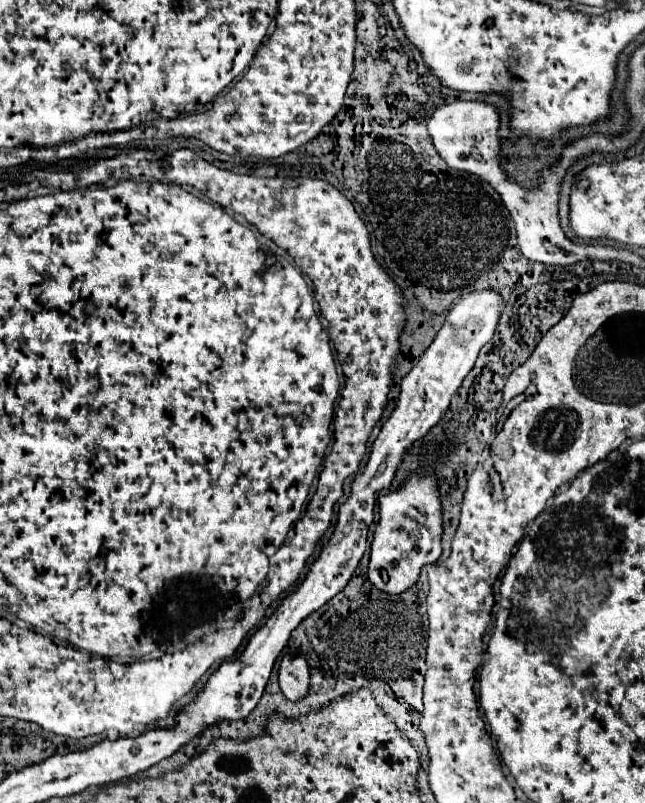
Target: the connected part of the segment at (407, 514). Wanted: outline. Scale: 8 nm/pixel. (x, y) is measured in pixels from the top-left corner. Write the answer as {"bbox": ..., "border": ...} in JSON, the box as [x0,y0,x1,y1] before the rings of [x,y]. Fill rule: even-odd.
{"bbox":[369,474,441,594],"border":[[[433,474],[411,476],[397,492],[379,498],[379,524],[375,528],[369,560],[369,580],[375,588],[387,594],[409,590],[423,566],[435,564],[441,556],[441,502]]]}

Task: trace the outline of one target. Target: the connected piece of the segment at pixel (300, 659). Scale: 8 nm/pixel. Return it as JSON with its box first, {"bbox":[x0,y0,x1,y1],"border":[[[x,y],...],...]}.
{"bbox":[279,654,311,702],"border":[[[285,654],[279,668],[279,686],[291,702],[297,702],[309,694],[309,678],[311,668],[305,656]]]}

